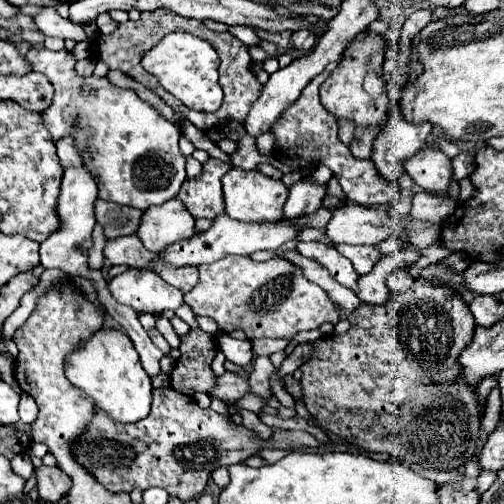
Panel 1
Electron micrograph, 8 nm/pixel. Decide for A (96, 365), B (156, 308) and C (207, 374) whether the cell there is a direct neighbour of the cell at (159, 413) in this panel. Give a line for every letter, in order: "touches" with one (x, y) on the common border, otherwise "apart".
A: touches (128, 422)
B: apart
C: touches (180, 392)

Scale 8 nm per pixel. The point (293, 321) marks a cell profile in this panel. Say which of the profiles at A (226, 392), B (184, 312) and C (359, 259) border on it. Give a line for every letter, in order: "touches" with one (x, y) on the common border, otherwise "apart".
A: apart
B: touches (191, 308)
C: apart

